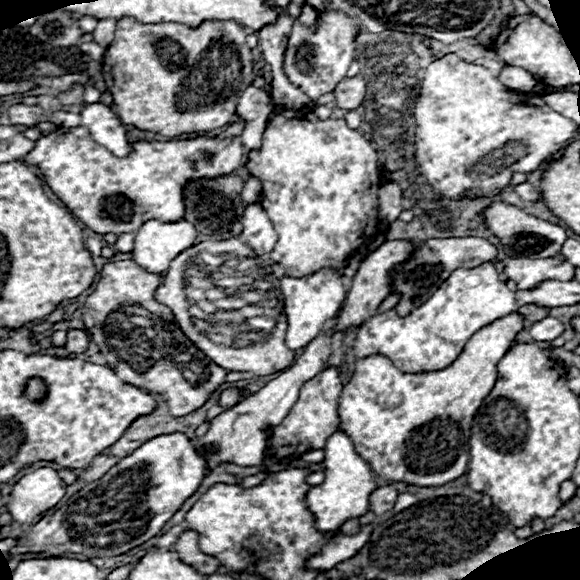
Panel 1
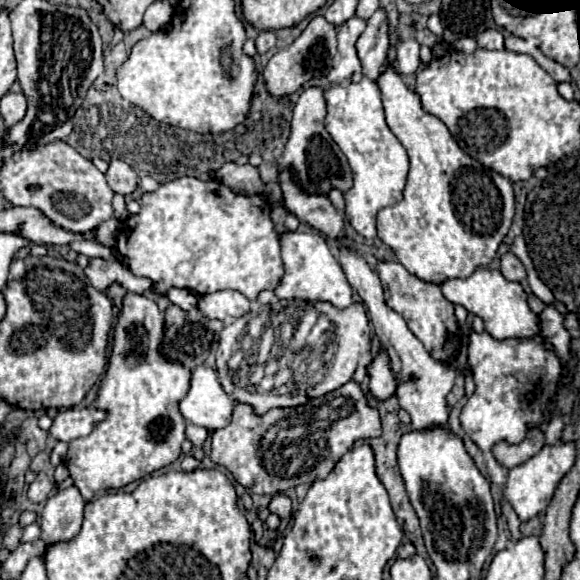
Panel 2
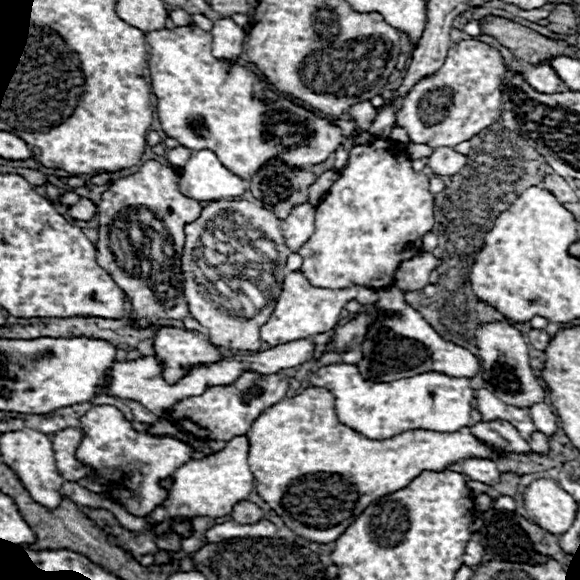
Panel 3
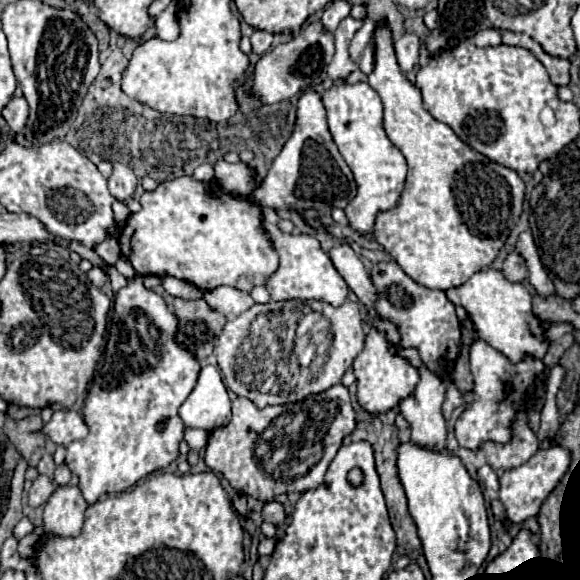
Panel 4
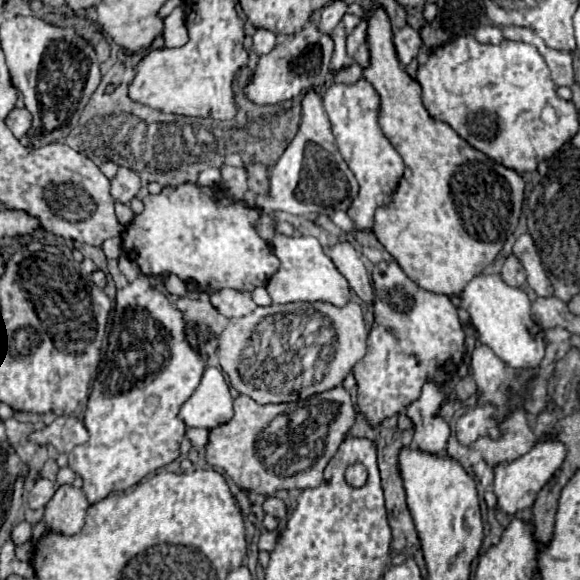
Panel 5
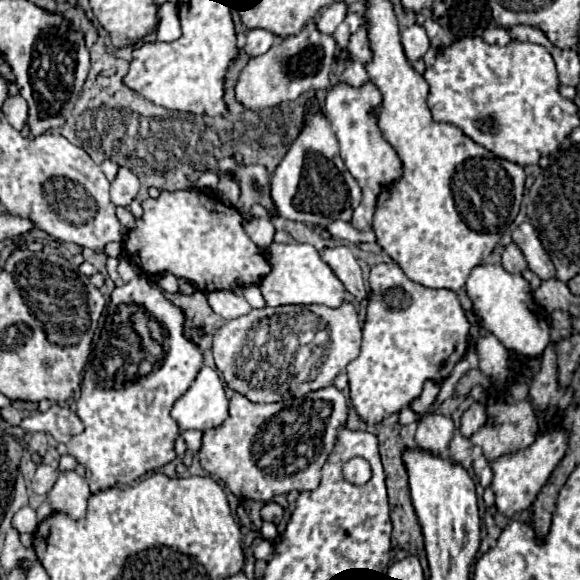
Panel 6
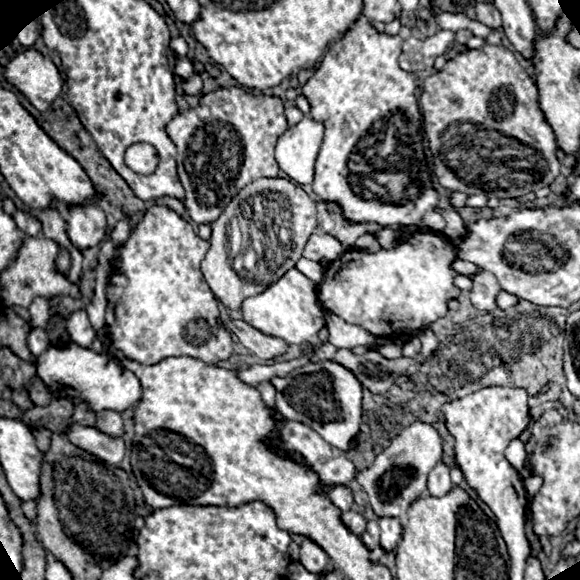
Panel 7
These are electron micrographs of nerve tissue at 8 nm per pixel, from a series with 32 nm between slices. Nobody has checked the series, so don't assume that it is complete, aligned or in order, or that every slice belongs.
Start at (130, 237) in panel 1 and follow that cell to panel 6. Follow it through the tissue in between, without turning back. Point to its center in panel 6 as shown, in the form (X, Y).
(194, 439)

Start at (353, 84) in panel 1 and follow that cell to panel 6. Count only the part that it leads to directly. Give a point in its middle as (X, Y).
(124, 189)

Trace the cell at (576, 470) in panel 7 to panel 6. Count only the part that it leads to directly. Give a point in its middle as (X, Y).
(121, 1)

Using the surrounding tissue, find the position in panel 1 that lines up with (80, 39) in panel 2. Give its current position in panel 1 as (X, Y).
(467, 13)

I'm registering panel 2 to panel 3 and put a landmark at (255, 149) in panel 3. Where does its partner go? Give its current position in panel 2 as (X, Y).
(164, 368)

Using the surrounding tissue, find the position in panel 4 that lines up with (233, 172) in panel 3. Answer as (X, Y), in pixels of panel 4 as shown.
(194, 379)

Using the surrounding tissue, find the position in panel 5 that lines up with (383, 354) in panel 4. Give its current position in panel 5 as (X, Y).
(386, 356)

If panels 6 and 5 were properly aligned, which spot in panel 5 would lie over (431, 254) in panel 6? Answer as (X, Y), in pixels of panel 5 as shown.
(432, 256)

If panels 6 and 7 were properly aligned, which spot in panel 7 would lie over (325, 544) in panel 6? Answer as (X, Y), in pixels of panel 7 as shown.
(130, 78)

